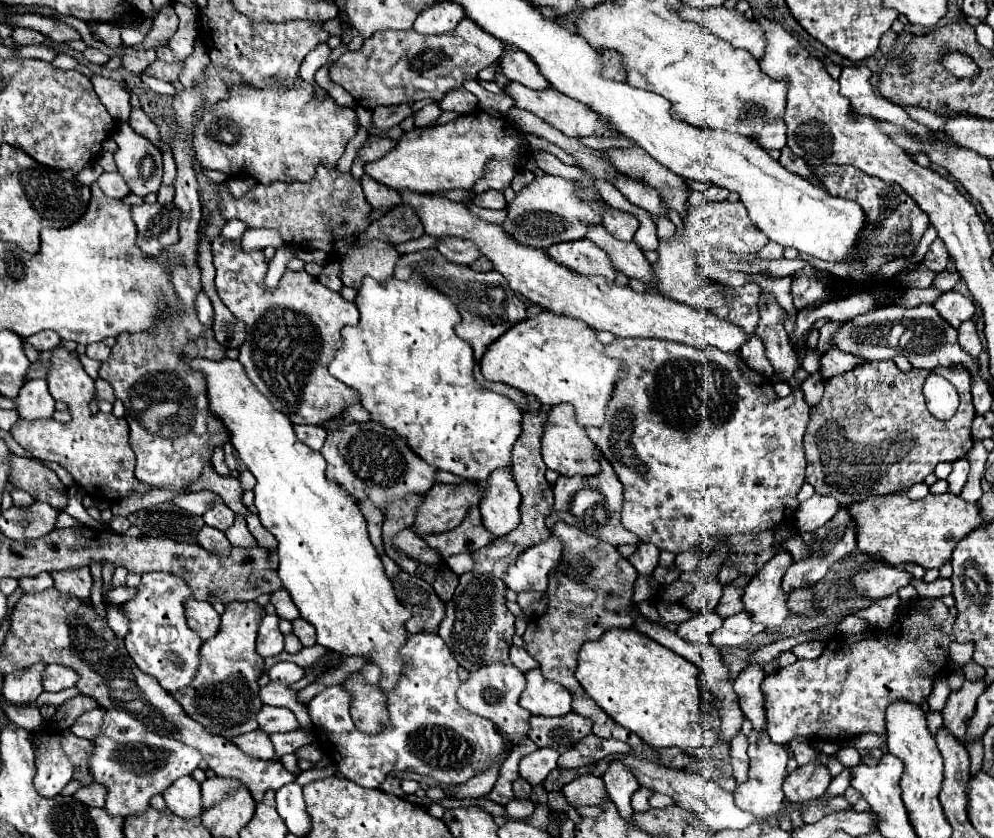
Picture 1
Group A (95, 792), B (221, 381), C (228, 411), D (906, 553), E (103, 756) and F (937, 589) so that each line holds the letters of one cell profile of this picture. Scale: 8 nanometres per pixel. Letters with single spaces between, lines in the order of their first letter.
A
B C
D
E
F

